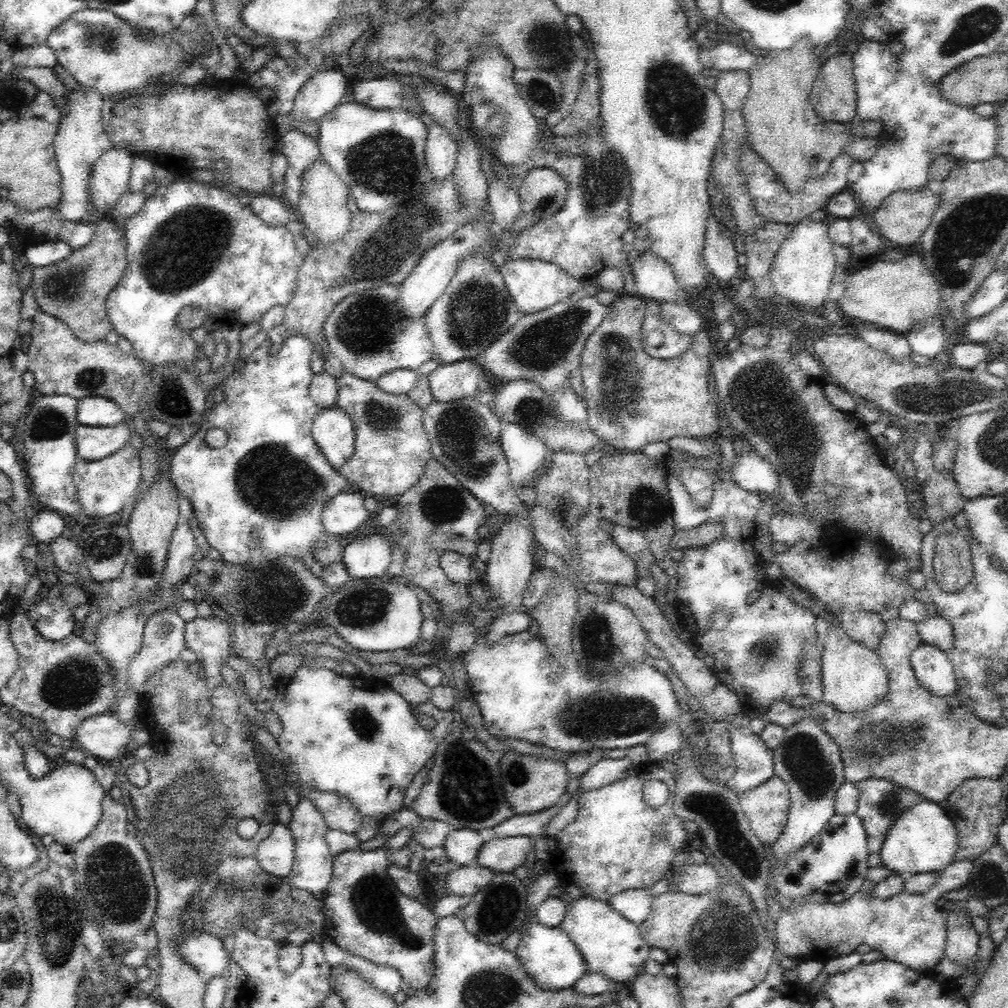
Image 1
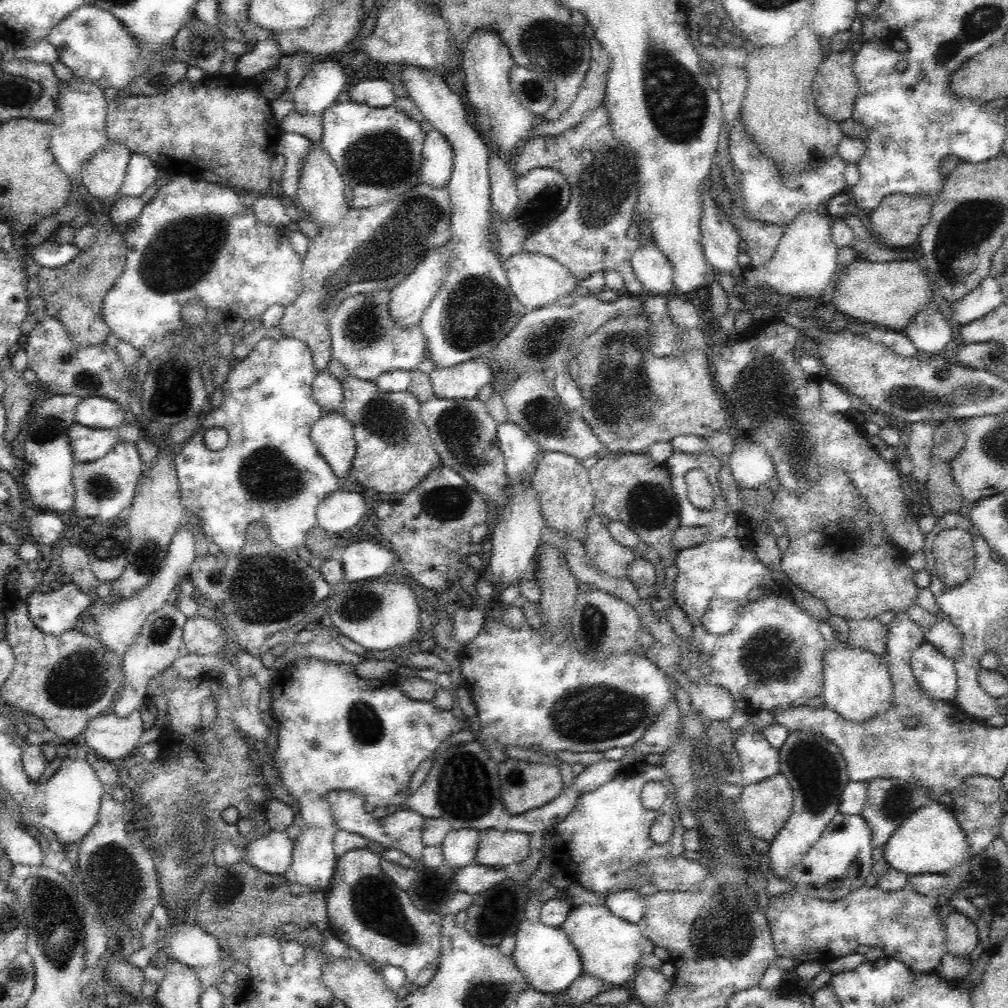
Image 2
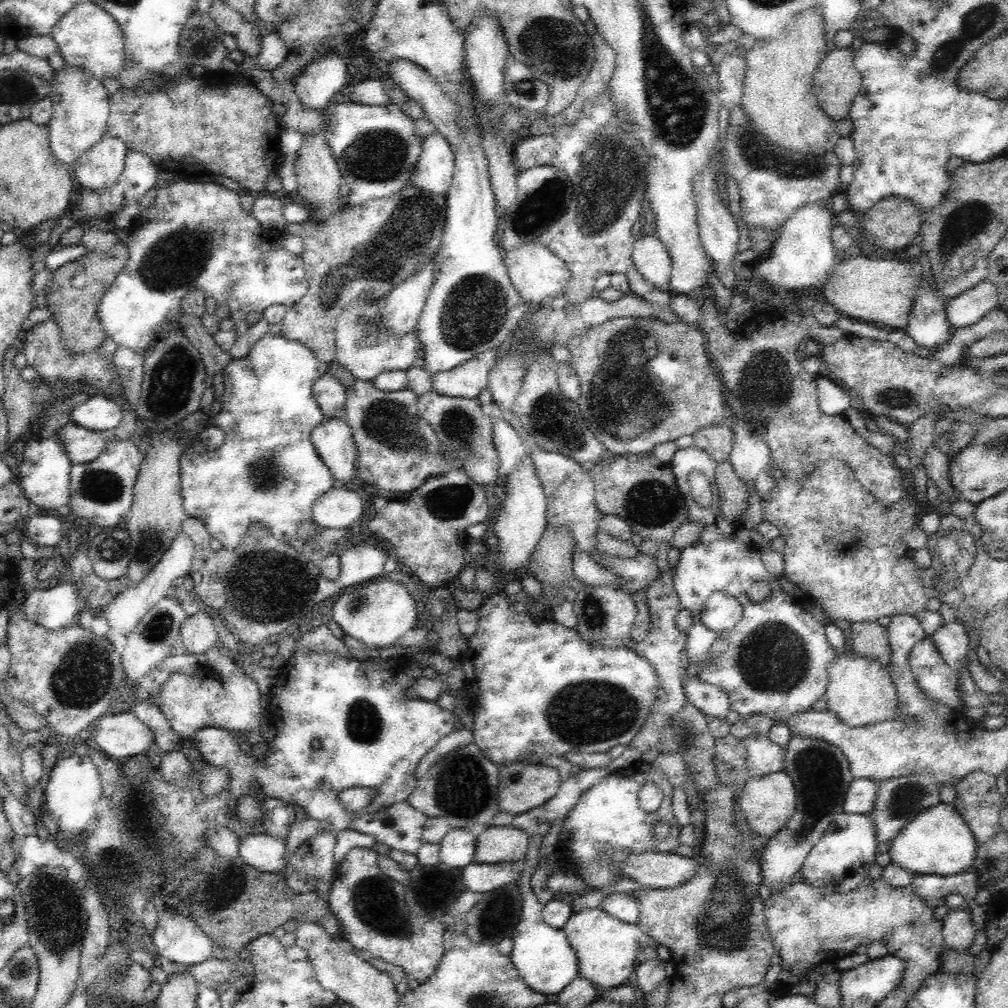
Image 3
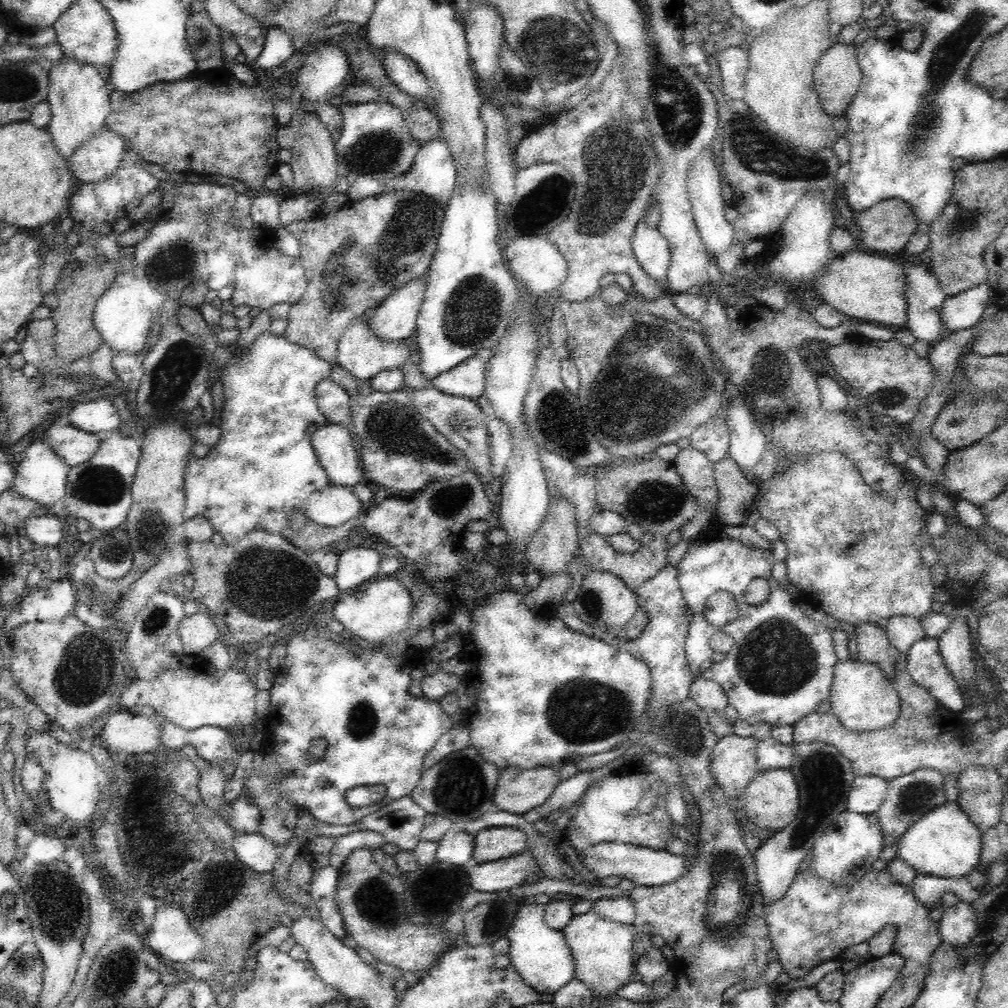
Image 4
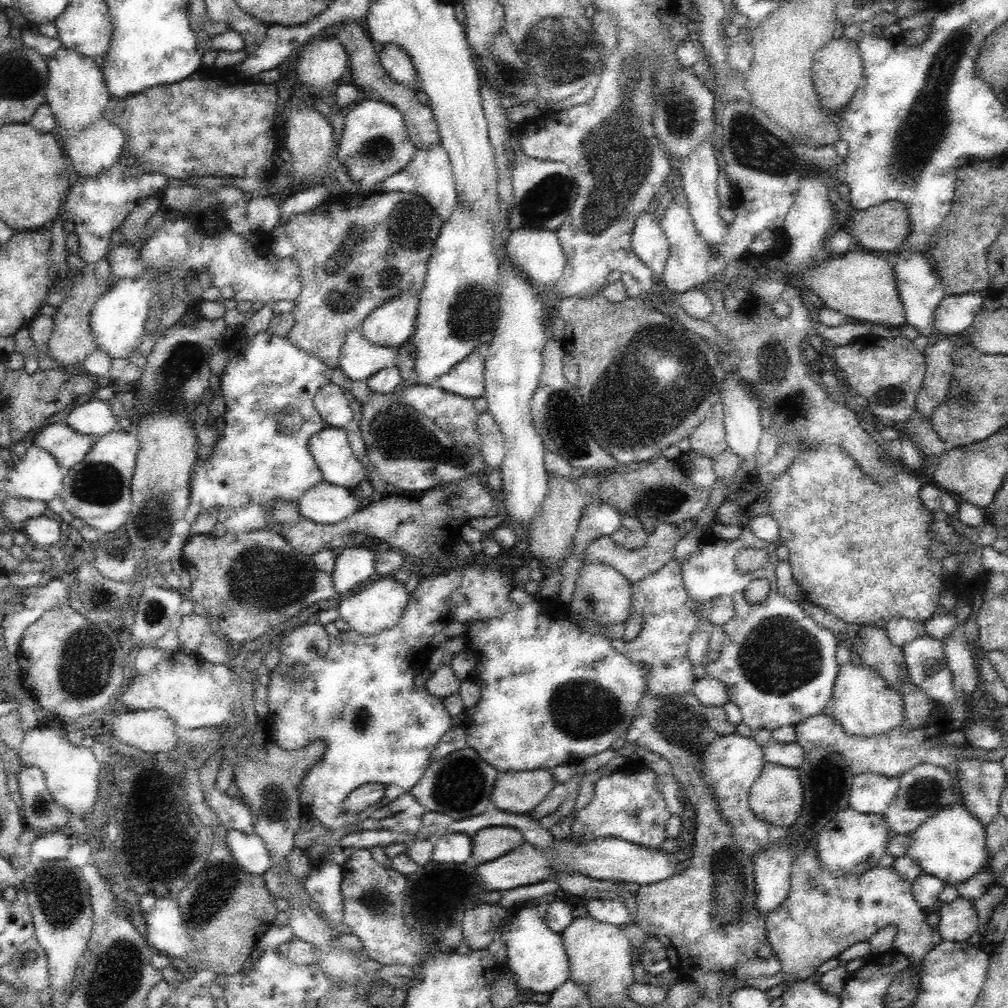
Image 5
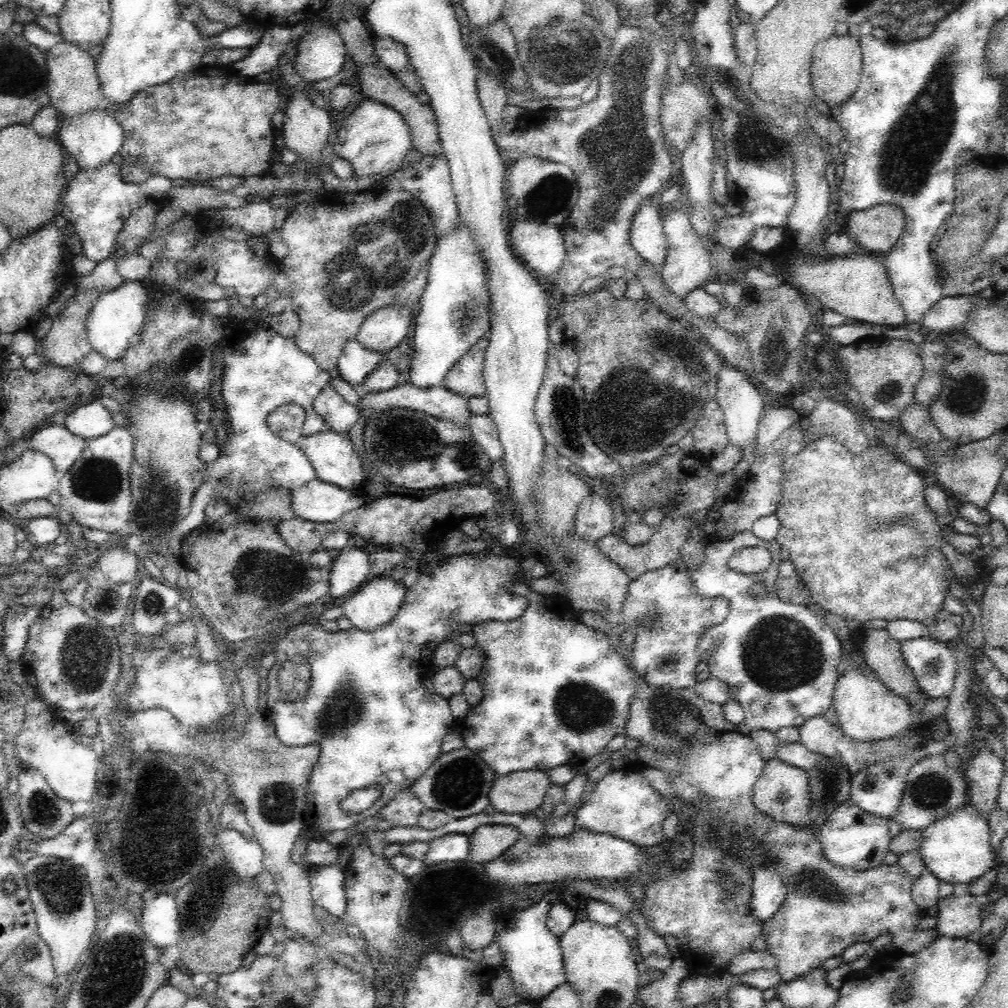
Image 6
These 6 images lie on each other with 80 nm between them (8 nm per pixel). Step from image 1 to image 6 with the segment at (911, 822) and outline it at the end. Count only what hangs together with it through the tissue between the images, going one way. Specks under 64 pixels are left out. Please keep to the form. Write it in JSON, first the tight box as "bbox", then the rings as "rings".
{"bbox":[920,803,998,885],"rings":[[[966,803],[962,808],[947,814],[922,830],[920,854],[927,870],[940,881],[953,885],[969,885],[992,867],[998,865],[997,853],[990,842],[990,827],[986,814],[982,814],[973,804]]]}

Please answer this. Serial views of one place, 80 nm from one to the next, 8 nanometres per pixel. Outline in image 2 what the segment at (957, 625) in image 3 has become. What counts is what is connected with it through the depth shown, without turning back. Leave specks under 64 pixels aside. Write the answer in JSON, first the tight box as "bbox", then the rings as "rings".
{"bbox":[923,618,963,660],"rings":[[[938,618],[934,624],[923,629],[924,640],[935,646],[944,656],[954,660],[961,651],[963,636],[960,629],[948,619]]]}

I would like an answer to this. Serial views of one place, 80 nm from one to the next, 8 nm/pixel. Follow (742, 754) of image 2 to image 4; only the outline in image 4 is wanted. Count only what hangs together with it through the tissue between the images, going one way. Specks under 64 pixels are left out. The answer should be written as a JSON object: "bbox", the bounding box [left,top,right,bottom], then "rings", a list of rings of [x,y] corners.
{"bbox":[756,736,795,771],"rings":[[[770,736],[759,740],[756,747],[756,760],[759,771],[770,768],[789,768],[795,753],[794,743],[778,742]]]}

